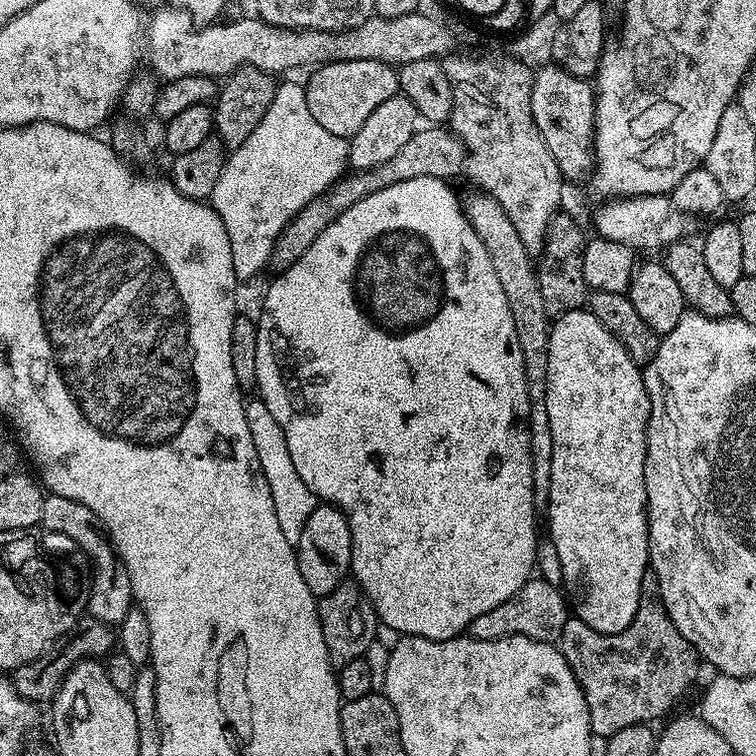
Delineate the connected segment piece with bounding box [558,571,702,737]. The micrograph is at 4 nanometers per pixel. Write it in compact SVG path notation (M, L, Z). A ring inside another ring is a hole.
M651 571L642 578L638 614L634 614L634 622L630 622L626 630L618 634L602 634L598 630L590 630L586 622L569 618L560 631L558 647L586 698L586 710L593 736L610 737L618 734L618 730L626 730L626 726L651 725L652 720L658 719L659 716L667 717L667 712L691 686L696 671L702 668L702 661L696 649L686 638L682 638L678 626L674 626L666 606L660 600L660 587Z

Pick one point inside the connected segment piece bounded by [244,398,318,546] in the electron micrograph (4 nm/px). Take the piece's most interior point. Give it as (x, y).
(293, 501)

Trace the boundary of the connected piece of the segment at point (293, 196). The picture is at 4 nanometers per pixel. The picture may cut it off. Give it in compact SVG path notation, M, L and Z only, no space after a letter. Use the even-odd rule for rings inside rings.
M288 80L277 83L274 102L270 102L270 110L262 114L262 122L254 126L250 138L242 142L242 146L231 149L224 161L224 169L214 186L210 203L212 209L222 218L222 226L226 226L226 234L230 238L230 258L234 258L234 274L237 281L244 282L256 276L265 267L269 267L272 258L272 247L282 234L284 227L298 215L302 206L306 206L315 196L328 191L337 180L345 175L348 163L349 141L342 136L330 134L310 114L310 106L306 106L305 85L295 84Z

